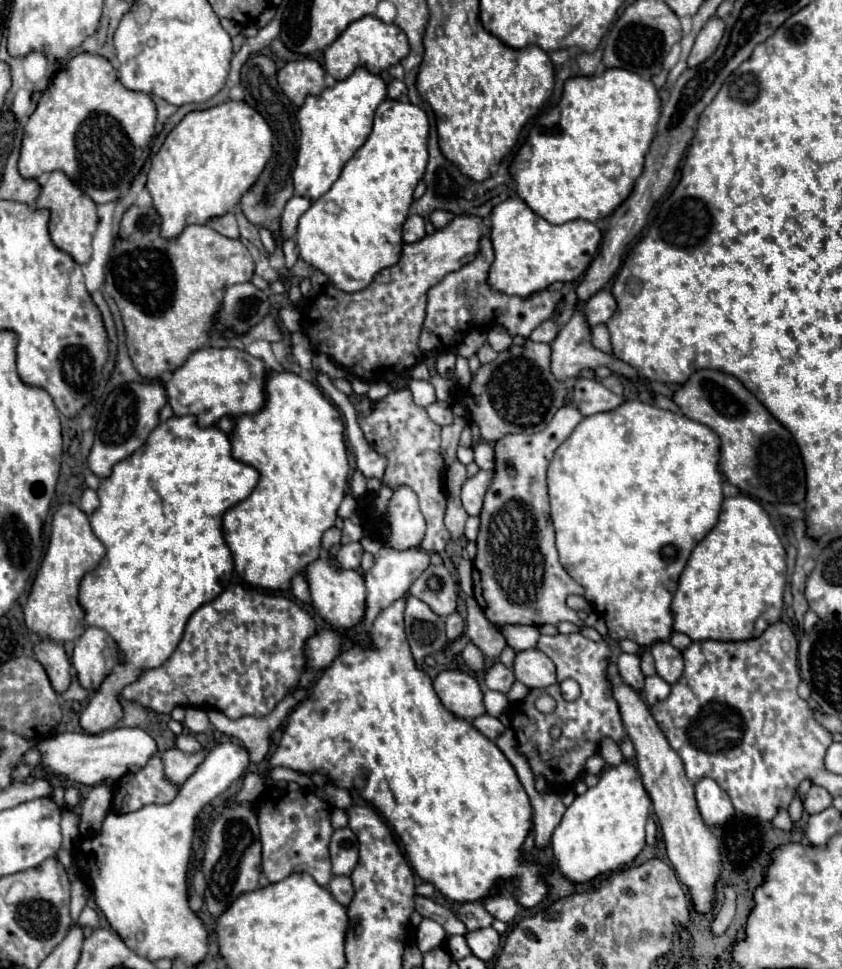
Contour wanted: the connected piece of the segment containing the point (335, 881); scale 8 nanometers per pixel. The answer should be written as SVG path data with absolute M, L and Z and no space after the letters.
M333 877L329 883L329 889L333 893L333 897L341 903L341 905L349 905L353 899L353 885L349 877Z

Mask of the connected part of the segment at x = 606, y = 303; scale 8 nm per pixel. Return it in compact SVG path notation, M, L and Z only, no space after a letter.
M601 291L601 293L593 295L593 297L587 301L585 317L587 317L589 325L595 327L595 325L599 325L599 323L607 323L609 317L615 313L615 309L617 309L615 297L613 297L609 291Z

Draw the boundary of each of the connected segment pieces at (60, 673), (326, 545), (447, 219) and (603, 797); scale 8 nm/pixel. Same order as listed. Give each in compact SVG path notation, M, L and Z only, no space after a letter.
M41 641L35 647L35 657L45 667L53 689L59 695L65 693L71 685L71 663L63 651L63 645L53 641Z
M333 527L323 537L323 549L325 551L331 551L335 545L339 545L339 541L341 541L341 531L337 527Z
M433 211L429 219L431 219L431 223L435 225L435 229L443 229L447 223L451 223L451 221L453 221L453 217L455 217L453 213L445 213L445 211Z
M623 759L619 765L605 767L599 775L599 783L575 797L553 831L551 843L561 873L573 883L587 883L601 875L601 871L615 871L629 865L645 847L649 807L651 797L635 765Z

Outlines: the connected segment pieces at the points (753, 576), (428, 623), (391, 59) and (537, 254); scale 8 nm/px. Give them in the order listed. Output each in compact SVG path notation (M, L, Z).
M737 495L723 501L719 523L693 549L671 601L673 631L685 633L691 641L747 641L759 637L783 615L783 589L787 581L785 547L767 515L751 497Z
M417 597L407 599L405 633L411 653L419 663L423 661L423 657L441 651L447 645L445 623L429 609L429 605L425 605Z
M363 17L351 23L343 35L325 49L325 71L335 79L341 81L353 73L357 67L365 67L369 73L379 75L381 71L397 65L403 57L409 55L409 43L405 33L397 25L387 25L377 17Z
M519 197L499 203L489 217L489 225L495 249L489 285L501 293L517 297L529 297L535 291L547 289L555 281L575 281L591 265L601 243L601 231L595 223L577 219L553 225L533 213Z

